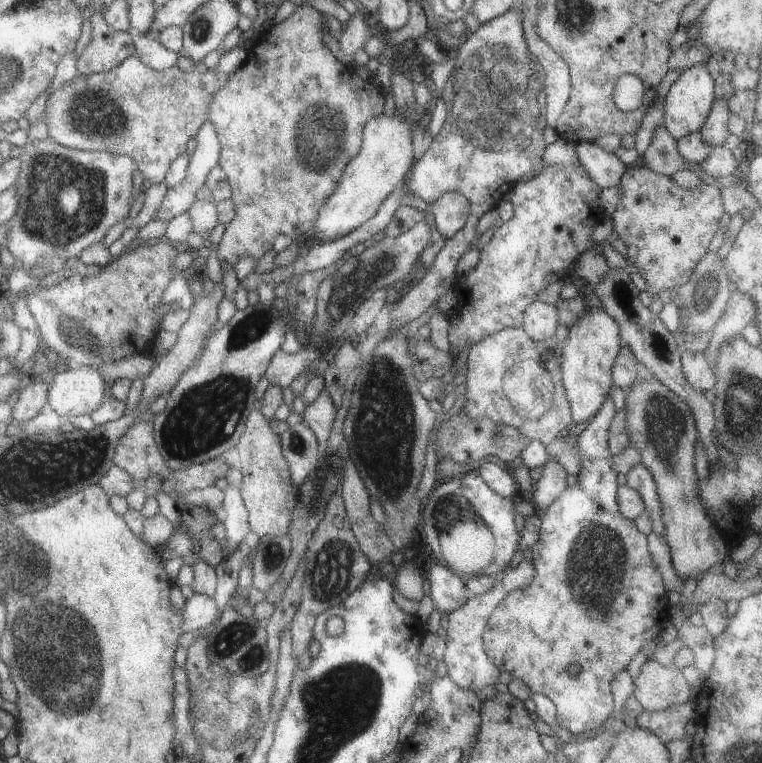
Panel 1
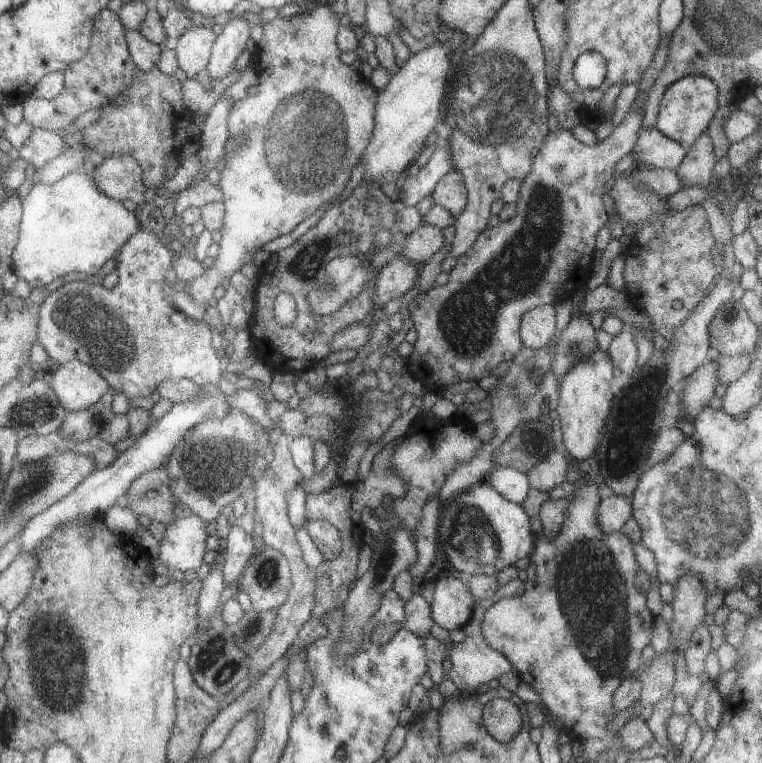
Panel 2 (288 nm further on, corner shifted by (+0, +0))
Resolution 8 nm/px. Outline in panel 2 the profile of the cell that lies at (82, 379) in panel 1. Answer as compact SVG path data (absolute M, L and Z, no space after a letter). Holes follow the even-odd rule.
M79 360L57 366L47 376L47 384L55 392L57 402L67 414L89 408L91 404L101 400L111 388L101 378L101 374L97 374L95 368Z

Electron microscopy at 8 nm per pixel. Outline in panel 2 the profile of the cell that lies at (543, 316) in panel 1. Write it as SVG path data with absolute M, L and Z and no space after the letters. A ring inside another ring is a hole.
M537 306L527 310L521 316L519 338L523 348L541 350L549 344L555 334L555 308L553 306Z

